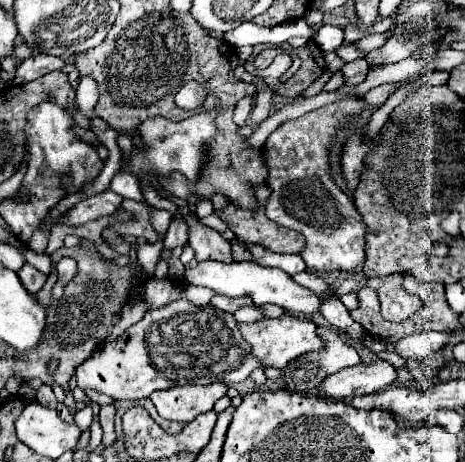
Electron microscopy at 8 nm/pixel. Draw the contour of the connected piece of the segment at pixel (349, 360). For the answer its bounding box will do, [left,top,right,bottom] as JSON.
[282,326,362,394]

